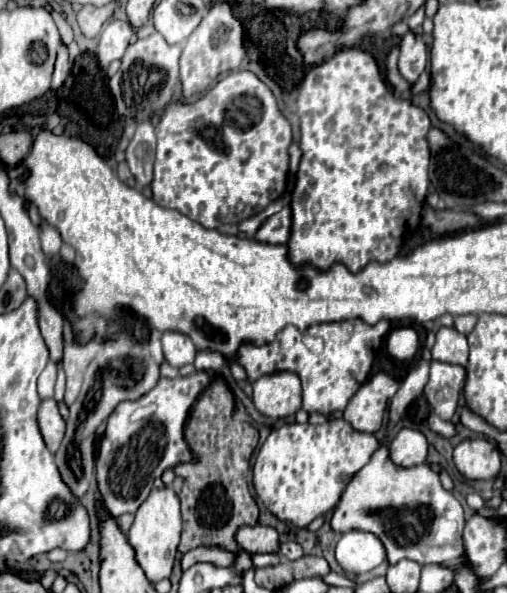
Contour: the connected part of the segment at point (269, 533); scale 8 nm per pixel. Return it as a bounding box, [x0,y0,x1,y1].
[235,525,279,553]

